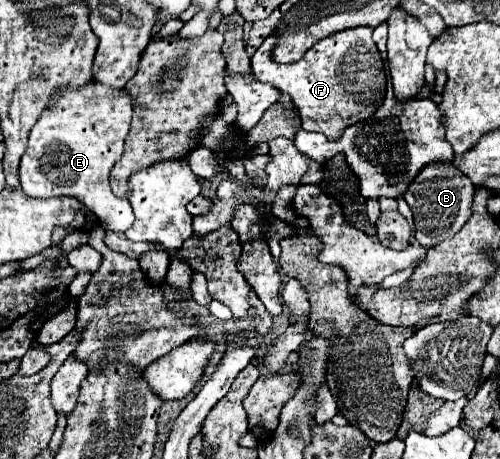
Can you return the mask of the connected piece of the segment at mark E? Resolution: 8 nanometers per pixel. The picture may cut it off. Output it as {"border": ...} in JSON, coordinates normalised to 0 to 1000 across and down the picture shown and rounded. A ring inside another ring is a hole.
{"border":[[[180,176],[164,194],[128,198],[104,216],[112,224],[88,237],[60,285],[56,320],[40,346],[40,407],[56,429],[152,429],[200,473],[212,503],[252,503],[268,481],[268,464],[256,438],[240,438],[224,420],[216,386],[220,368],[244,342],[248,303],[260,281],[260,207],[252,194]]]}

